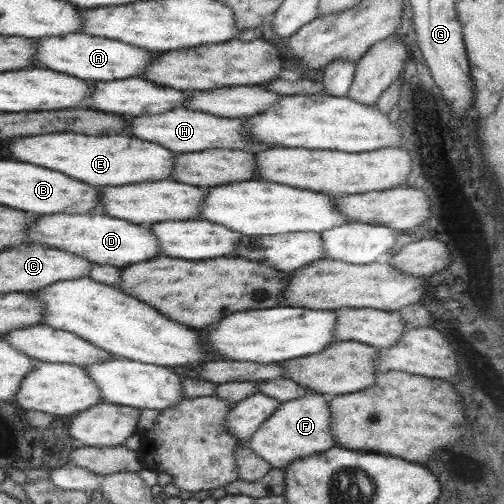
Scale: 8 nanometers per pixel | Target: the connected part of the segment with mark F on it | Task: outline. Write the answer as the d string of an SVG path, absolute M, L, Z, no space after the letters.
M311 392L301 395L299 398L282 402L268 420L253 433L246 445L259 458L276 469L287 467L296 458L324 453L325 450L336 445L336 439L329 431L332 414L329 410L328 400L329 398L324 395Z

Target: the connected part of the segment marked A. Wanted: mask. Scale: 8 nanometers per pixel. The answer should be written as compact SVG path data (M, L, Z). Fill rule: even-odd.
M69 33L56 37L40 38L37 40L37 62L43 69L70 74L81 80L114 81L129 77L143 76L145 66L155 54L149 50L137 48L126 42L110 38L93 38L91 34Z

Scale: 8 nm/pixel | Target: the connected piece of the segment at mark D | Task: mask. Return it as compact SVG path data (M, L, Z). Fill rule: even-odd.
M102 211L85 214L39 215L29 225L29 238L35 243L54 249L69 251L93 263L111 265L123 269L125 264L135 264L157 256L157 238L147 226L137 225L120 218L113 218Z

